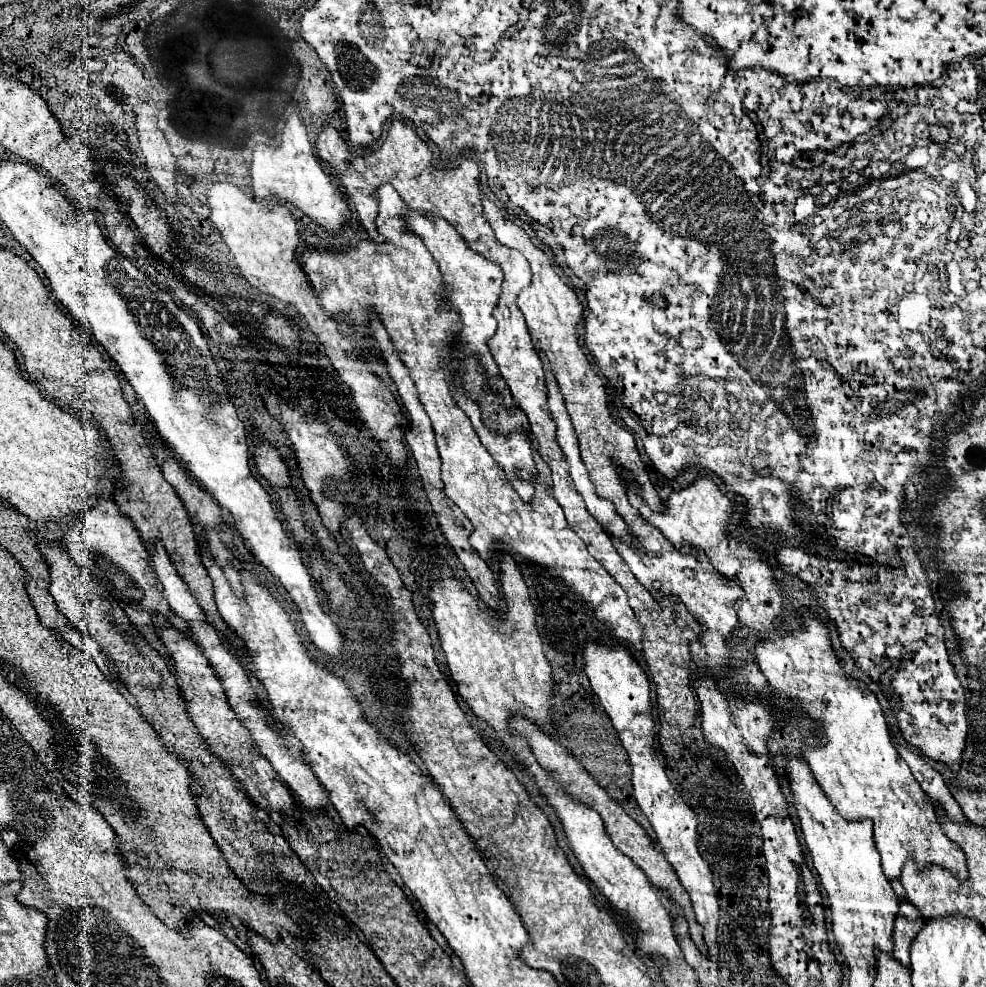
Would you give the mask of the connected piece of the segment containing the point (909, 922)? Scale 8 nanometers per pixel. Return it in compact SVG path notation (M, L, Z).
M901 902L899 916L895 920L895 958L901 962L901 966L909 968L909 942L917 936L917 930L921 930L923 918L917 912L911 902Z

